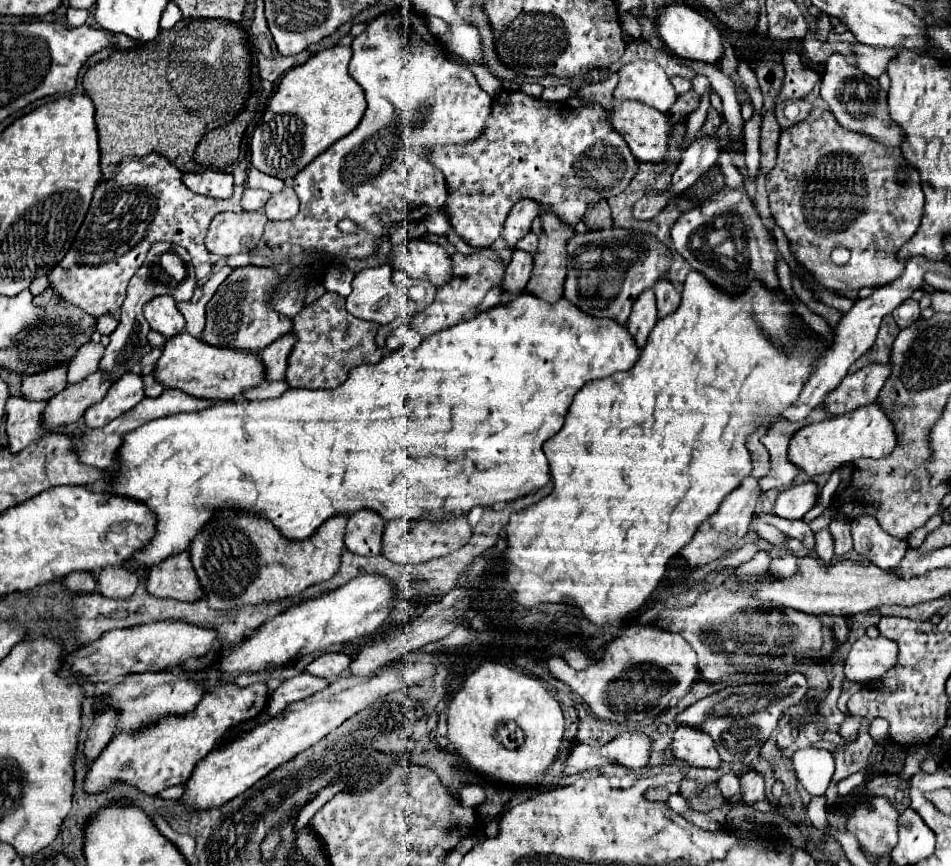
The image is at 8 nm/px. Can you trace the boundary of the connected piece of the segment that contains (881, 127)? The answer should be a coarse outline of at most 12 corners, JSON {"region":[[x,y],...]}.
{"region":[[833,52],[821,98],[845,130],[905,142],[875,78]]}

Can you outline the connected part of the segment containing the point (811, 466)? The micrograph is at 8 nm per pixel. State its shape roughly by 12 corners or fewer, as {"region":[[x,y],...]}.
{"region":[[875,400],[795,432],[789,458],[809,476],[883,458],[895,424]]}

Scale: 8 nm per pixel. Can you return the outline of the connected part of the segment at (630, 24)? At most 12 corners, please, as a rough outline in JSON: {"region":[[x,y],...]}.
{"region":[[627,12],[621,14],[621,28],[641,38],[639,22]]}

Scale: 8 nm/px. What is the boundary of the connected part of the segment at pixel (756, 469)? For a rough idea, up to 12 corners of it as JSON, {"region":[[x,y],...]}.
{"region":[[757,430],[747,448],[755,454],[753,476],[763,478],[769,474],[769,454],[759,442],[765,434]]}

